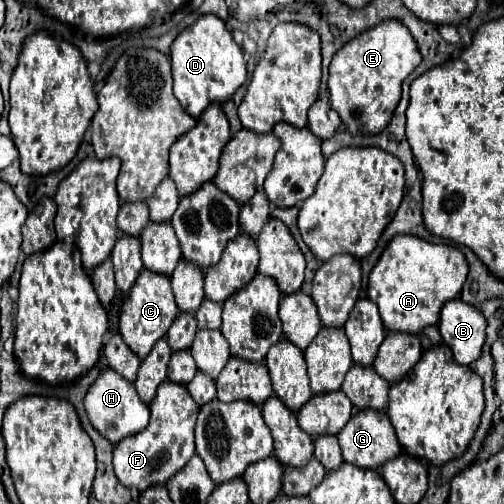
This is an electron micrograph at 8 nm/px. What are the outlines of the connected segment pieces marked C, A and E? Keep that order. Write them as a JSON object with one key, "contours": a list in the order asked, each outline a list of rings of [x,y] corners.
{"contours":[[[[142,270],[136,280],[136,286],[130,290],[130,294],[124,300],[122,314],[120,314],[120,334],[124,342],[130,346],[130,350],[138,358],[144,358],[152,350],[152,344],[166,334],[176,314],[178,314],[178,308],[176,308],[174,294],[170,288],[170,278],[160,276],[156,272]]],[[[398,234],[390,240],[386,250],[382,252],[378,264],[372,268],[368,278],[368,298],[378,306],[384,328],[390,332],[408,332],[408,334],[420,334],[426,326],[436,326],[440,320],[440,308],[444,302],[458,298],[462,292],[464,280],[468,274],[468,264],[464,254],[448,244],[432,244],[418,236],[410,234]]],[[[384,20],[376,28],[366,30],[352,42],[344,44],[330,64],[330,106],[340,114],[346,130],[352,136],[378,134],[388,126],[396,104],[400,102],[400,88],[404,78],[422,62],[416,42],[408,28],[396,20]]]]}

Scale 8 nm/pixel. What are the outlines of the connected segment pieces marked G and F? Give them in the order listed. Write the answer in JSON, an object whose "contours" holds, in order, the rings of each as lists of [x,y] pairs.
{"contours":[[[[370,408],[360,410],[350,418],[350,422],[338,432],[338,442],[342,448],[344,462],[358,468],[370,468],[370,470],[380,468],[384,462],[392,460],[392,456],[398,456],[402,452],[396,432],[388,420],[388,414],[382,410],[370,410]]],[[[164,382],[158,388],[156,398],[150,404],[150,424],[134,434],[122,438],[114,446],[114,472],[126,488],[136,488],[144,492],[152,484],[164,484],[174,472],[184,468],[184,464],[194,454],[194,426],[196,426],[198,406],[188,394],[186,386]]]]}

